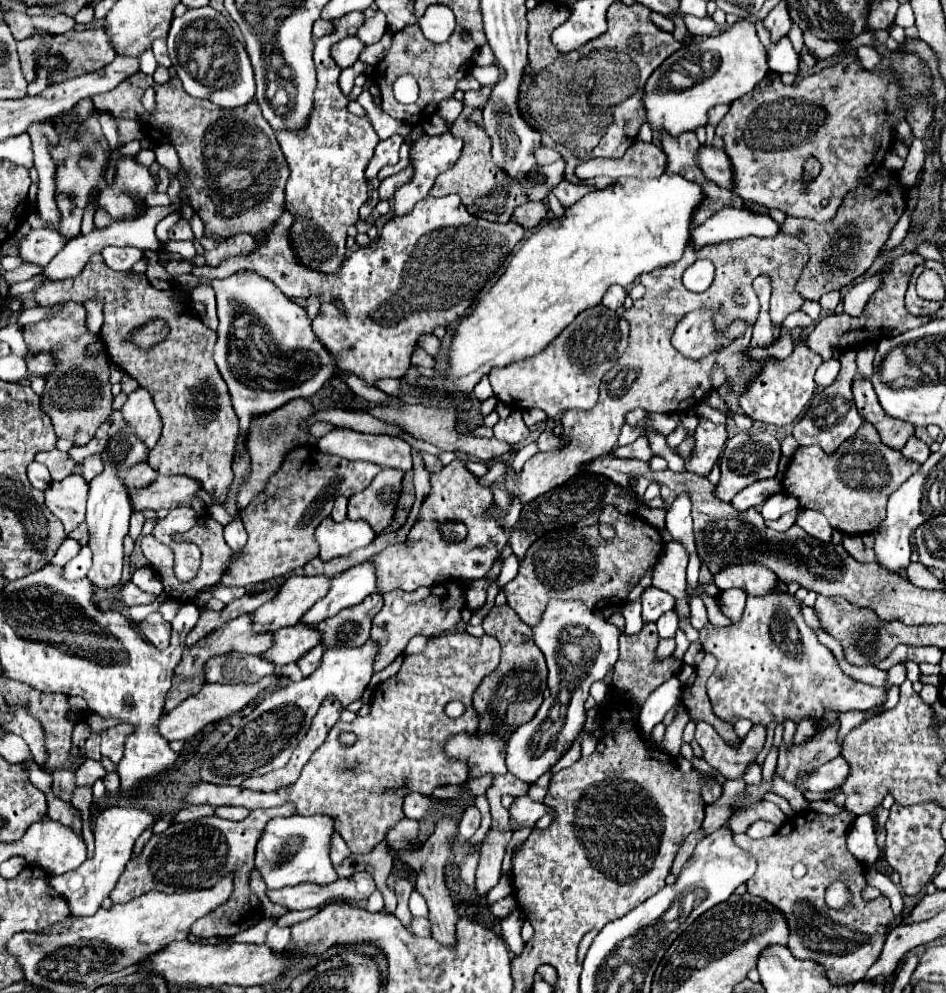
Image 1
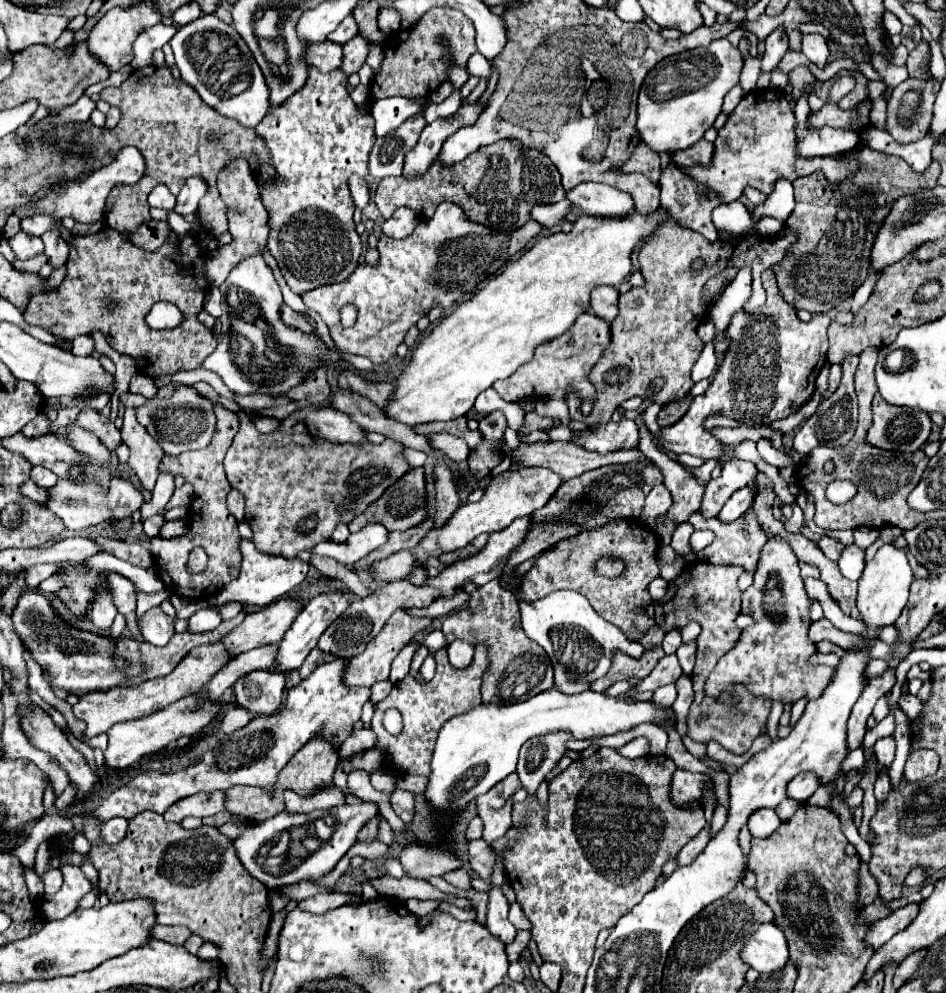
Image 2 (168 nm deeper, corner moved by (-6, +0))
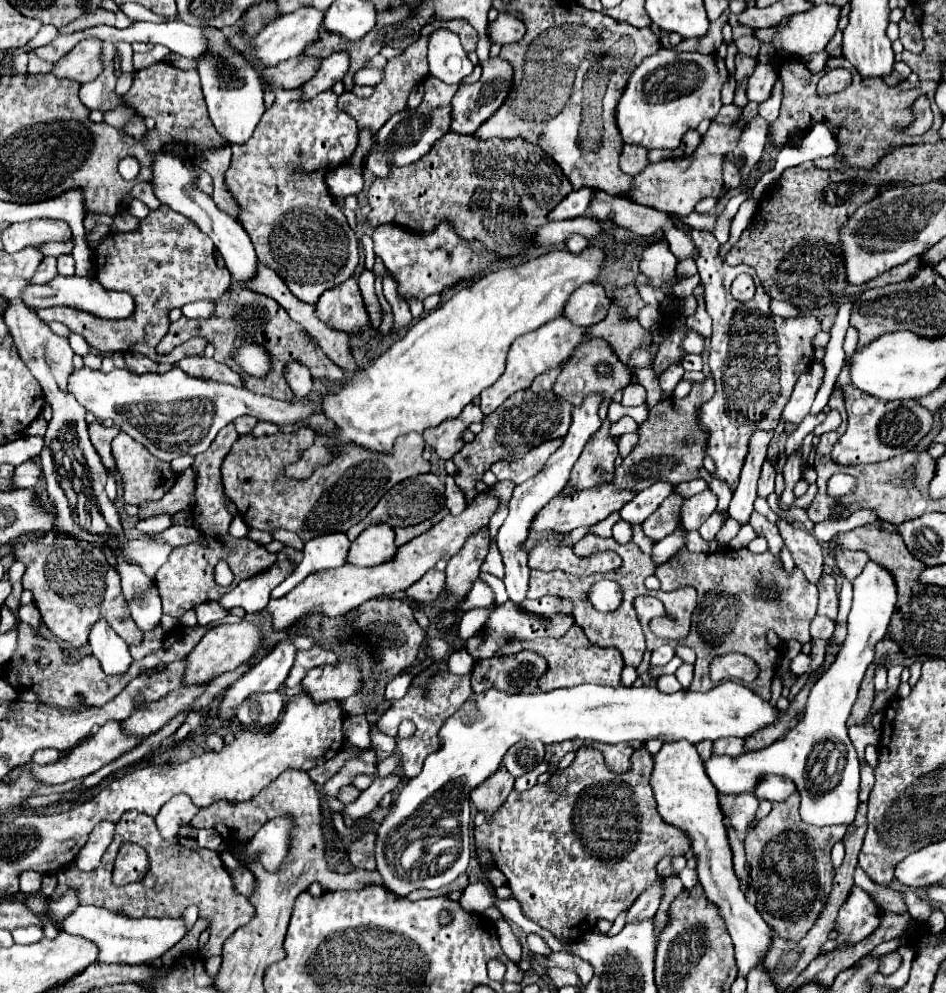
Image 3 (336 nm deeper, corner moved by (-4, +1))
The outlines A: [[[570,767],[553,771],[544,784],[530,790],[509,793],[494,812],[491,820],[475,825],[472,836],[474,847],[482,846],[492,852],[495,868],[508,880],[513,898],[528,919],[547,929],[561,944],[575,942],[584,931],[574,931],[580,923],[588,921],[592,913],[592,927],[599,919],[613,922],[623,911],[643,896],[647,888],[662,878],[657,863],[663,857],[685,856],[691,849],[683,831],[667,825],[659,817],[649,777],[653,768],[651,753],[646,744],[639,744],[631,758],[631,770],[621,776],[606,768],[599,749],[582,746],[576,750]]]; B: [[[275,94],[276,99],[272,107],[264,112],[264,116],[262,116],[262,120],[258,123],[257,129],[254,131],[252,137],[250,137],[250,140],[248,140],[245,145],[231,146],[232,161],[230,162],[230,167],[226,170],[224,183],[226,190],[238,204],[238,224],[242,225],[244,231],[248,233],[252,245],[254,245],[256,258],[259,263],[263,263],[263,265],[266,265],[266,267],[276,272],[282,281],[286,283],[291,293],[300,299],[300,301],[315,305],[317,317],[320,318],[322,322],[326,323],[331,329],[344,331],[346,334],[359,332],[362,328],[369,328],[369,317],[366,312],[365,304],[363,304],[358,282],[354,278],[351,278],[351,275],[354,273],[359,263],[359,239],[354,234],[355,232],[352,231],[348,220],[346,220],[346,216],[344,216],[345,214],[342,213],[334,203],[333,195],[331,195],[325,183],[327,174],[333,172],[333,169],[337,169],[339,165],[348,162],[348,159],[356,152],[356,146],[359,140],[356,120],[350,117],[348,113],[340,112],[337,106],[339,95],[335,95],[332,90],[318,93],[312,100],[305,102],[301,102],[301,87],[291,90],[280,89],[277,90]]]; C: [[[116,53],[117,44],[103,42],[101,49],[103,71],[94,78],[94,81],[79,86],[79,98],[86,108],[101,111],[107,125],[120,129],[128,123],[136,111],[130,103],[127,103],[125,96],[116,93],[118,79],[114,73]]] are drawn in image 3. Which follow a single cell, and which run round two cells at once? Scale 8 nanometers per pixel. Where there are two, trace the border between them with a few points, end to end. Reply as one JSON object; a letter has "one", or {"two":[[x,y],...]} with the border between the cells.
{"A":"one","B":{"two":[[350,278],[328,288],[319,297],[316,306]]},"C":{"two":[[132,108],[130,106],[117,106],[103,113]]}}

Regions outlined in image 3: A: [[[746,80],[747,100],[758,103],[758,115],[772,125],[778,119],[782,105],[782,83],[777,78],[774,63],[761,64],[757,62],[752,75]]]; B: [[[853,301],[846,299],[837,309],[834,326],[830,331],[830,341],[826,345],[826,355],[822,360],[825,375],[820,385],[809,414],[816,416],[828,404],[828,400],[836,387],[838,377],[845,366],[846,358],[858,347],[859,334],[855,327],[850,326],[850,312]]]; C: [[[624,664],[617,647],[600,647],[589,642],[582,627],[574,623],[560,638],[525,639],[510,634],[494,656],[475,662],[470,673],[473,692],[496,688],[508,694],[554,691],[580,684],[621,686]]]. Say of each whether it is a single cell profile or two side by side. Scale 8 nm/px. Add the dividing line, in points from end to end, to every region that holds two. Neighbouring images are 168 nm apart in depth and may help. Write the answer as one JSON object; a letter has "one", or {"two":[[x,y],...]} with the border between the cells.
{"A":{"two":[[777,78],[770,95],[759,104]]},"B":{"two":[[851,326],[845,331],[842,341],[842,347],[847,357]]},"C":{"two":[[494,656],[513,655],[522,650],[535,652],[546,664],[537,678],[538,689]]}}

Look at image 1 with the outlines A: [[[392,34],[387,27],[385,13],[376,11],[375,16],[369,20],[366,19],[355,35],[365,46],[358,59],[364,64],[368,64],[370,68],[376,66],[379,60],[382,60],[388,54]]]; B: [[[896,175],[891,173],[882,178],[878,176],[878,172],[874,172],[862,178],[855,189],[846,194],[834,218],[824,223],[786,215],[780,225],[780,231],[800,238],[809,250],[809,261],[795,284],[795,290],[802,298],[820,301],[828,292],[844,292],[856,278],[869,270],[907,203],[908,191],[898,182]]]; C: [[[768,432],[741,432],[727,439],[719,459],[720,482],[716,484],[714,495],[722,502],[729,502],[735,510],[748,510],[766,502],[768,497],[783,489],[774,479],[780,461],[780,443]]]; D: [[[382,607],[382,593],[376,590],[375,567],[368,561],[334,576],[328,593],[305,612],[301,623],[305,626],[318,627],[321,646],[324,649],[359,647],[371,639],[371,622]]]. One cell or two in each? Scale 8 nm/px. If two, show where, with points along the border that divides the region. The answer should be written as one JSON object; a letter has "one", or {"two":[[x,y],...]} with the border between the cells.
{"A":{"two":[[388,28],[378,41],[365,47]]},"B":"one","C":{"two":[[773,477],[754,481],[746,485],[729,502]]},"D":{"two":[[376,591],[366,595],[354,605],[344,607],[333,616],[327,617],[318,626]]}}

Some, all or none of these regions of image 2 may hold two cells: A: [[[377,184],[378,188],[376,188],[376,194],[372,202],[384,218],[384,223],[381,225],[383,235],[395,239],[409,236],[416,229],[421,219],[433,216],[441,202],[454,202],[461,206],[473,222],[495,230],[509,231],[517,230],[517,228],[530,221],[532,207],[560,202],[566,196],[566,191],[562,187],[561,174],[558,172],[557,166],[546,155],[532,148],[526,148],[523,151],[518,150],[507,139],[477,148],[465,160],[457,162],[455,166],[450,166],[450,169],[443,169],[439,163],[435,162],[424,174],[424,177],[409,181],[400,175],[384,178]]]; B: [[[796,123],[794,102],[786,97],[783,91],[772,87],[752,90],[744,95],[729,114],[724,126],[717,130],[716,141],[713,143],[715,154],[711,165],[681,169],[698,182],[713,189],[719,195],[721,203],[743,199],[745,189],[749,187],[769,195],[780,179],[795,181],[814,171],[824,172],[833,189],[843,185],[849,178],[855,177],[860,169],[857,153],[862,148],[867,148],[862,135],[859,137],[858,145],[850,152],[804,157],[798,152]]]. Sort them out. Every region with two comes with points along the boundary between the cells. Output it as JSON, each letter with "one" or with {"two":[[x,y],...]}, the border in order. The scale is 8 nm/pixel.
{"A":{"two":[[384,219],[400,205],[409,207],[420,219]]},"B":"one"}

